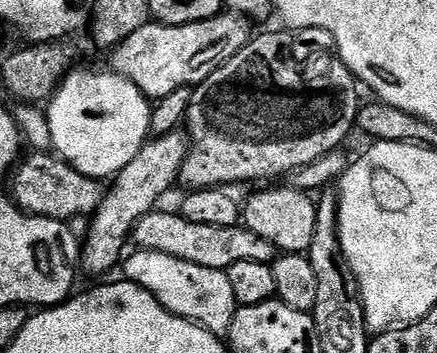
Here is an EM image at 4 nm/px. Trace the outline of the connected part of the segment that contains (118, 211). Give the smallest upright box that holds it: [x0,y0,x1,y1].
[80,131,188,277]

